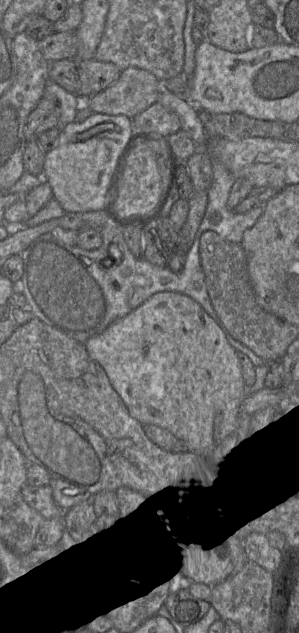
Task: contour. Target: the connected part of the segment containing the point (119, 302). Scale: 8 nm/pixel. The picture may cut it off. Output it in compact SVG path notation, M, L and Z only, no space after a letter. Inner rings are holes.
M212 161L212 169L213 180L211 186L206 191L208 201L205 215L197 230L193 244L186 252L185 264L181 272L175 273L168 267L158 267L144 258L136 258L125 242L123 229L110 220L99 229L102 237L102 245L95 250L84 250L75 245L69 246L55 239L51 233L46 233L35 239L24 251L22 251L22 253L20 253L23 259L24 272L20 283L16 287L25 296L27 307L33 313L34 317L84 345L88 339L101 334L109 325L116 320L125 317L152 295L165 291L177 292L192 298L200 304L224 332L229 344L236 351L240 351L244 355L247 355L254 366L257 367L268 364L252 350L235 340L218 317L207 291L199 250L200 238L206 231L213 231L227 241L241 243L244 232L255 225L262 215L264 208L263 206L258 206L244 214L238 214L234 210L229 209L227 201L236 178L220 162ZM214 214L219 215L219 221L217 223L213 223L211 220L211 217Z

